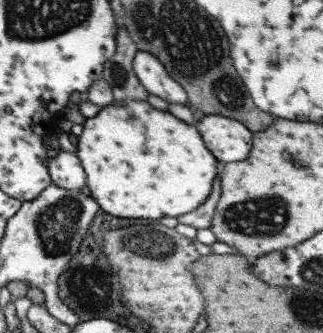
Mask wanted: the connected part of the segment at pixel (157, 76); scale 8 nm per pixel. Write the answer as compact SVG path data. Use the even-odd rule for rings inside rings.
M136 52L133 59L133 70L138 81L147 89L148 93L157 95L170 103L186 103L184 89L170 77L165 65L150 52Z

